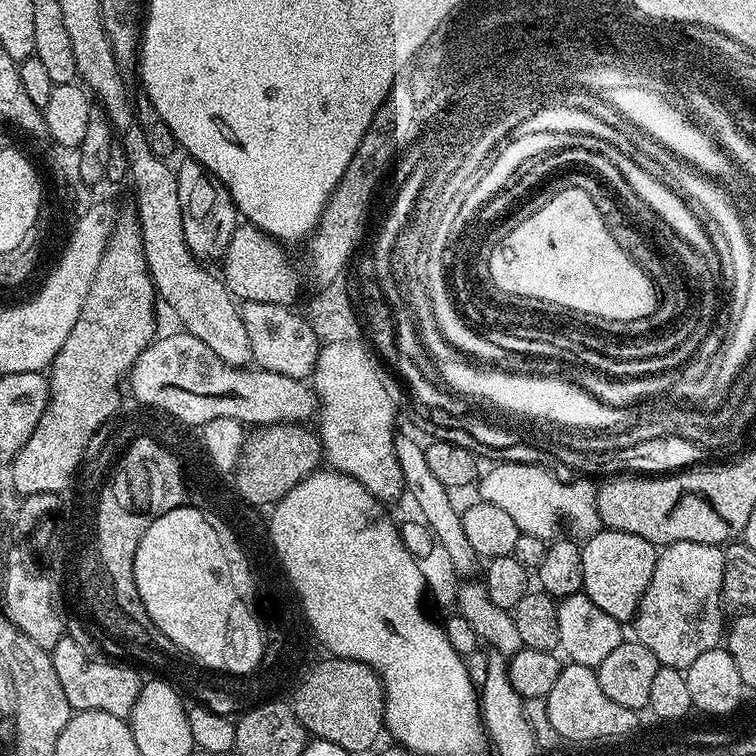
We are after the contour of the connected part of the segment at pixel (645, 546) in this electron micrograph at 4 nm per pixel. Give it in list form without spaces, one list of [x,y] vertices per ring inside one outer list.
[[[604,528],[597,530],[583,541],[582,582],[583,593],[599,606],[610,618],[621,622],[631,621],[635,617],[642,594],[646,594],[646,586],[650,586],[650,578],[654,574],[657,545],[646,538],[638,538],[638,534]]]

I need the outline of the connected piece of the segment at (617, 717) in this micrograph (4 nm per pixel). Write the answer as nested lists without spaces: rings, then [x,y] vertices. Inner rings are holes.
[[[565,663],[558,674],[558,682],[554,682],[554,690],[546,698],[546,711],[550,724],[559,734],[561,741],[576,740],[582,742],[587,737],[609,736],[610,734],[625,733],[627,728],[638,728],[638,713],[626,706],[618,706],[606,698],[602,685],[598,683],[595,668],[587,668],[581,664]]]

